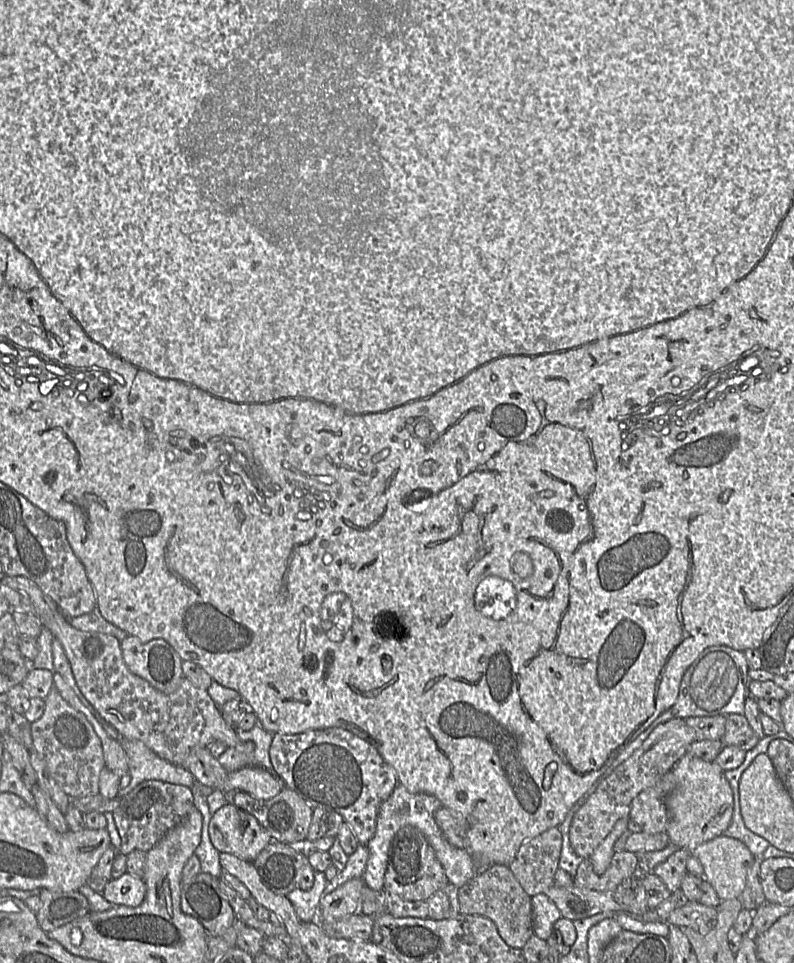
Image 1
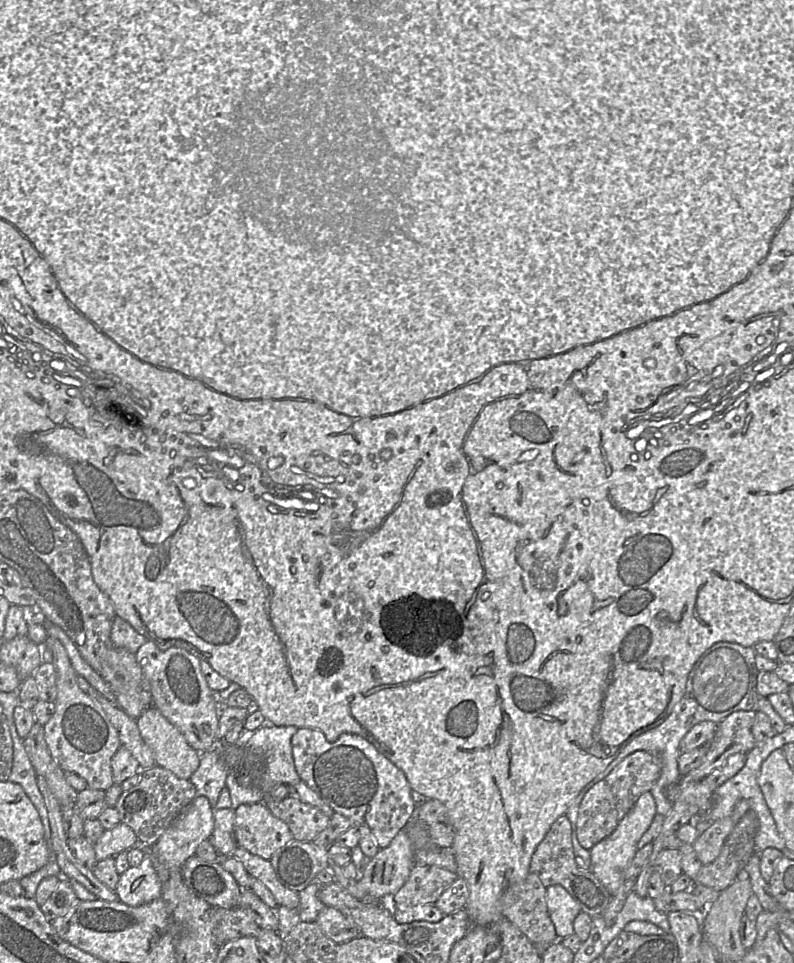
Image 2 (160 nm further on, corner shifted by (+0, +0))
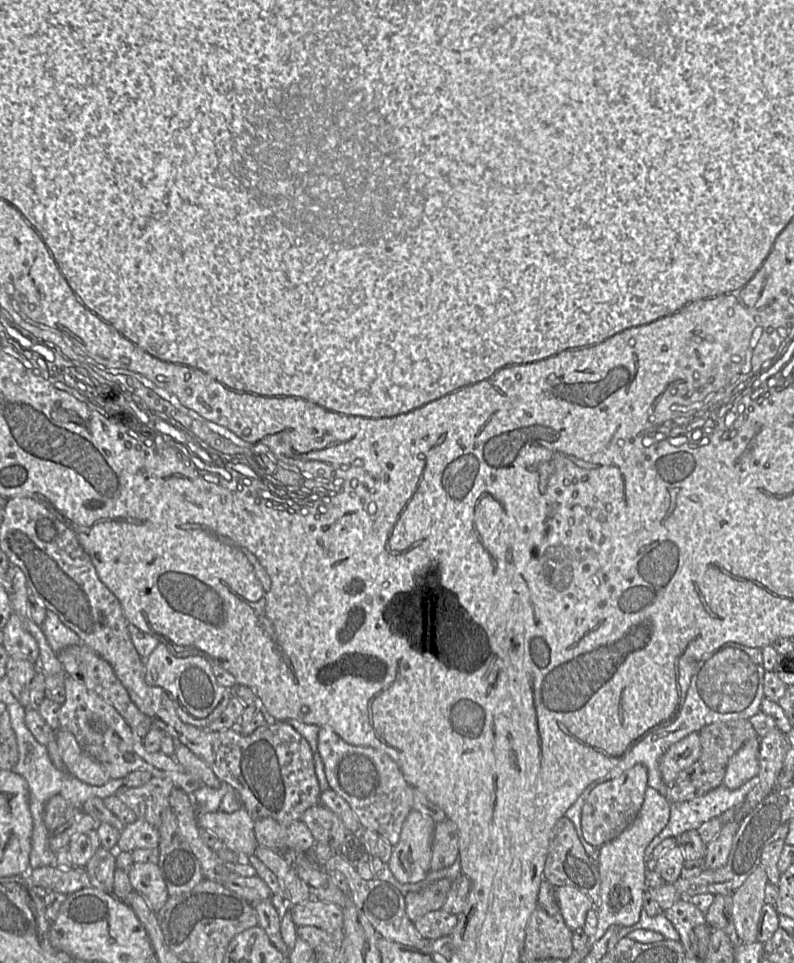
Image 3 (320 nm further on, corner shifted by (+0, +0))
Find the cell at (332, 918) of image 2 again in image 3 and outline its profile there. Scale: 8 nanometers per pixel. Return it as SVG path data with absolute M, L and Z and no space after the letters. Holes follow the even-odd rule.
M310 898L289 907L293 922L299 926L315 926L327 932L343 930L342 908L333 903Z

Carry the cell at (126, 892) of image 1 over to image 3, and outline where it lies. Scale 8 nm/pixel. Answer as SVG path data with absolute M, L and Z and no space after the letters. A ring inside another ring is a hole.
M134 862L128 876L134 892L141 895L154 912L163 907L169 894L157 864Z

